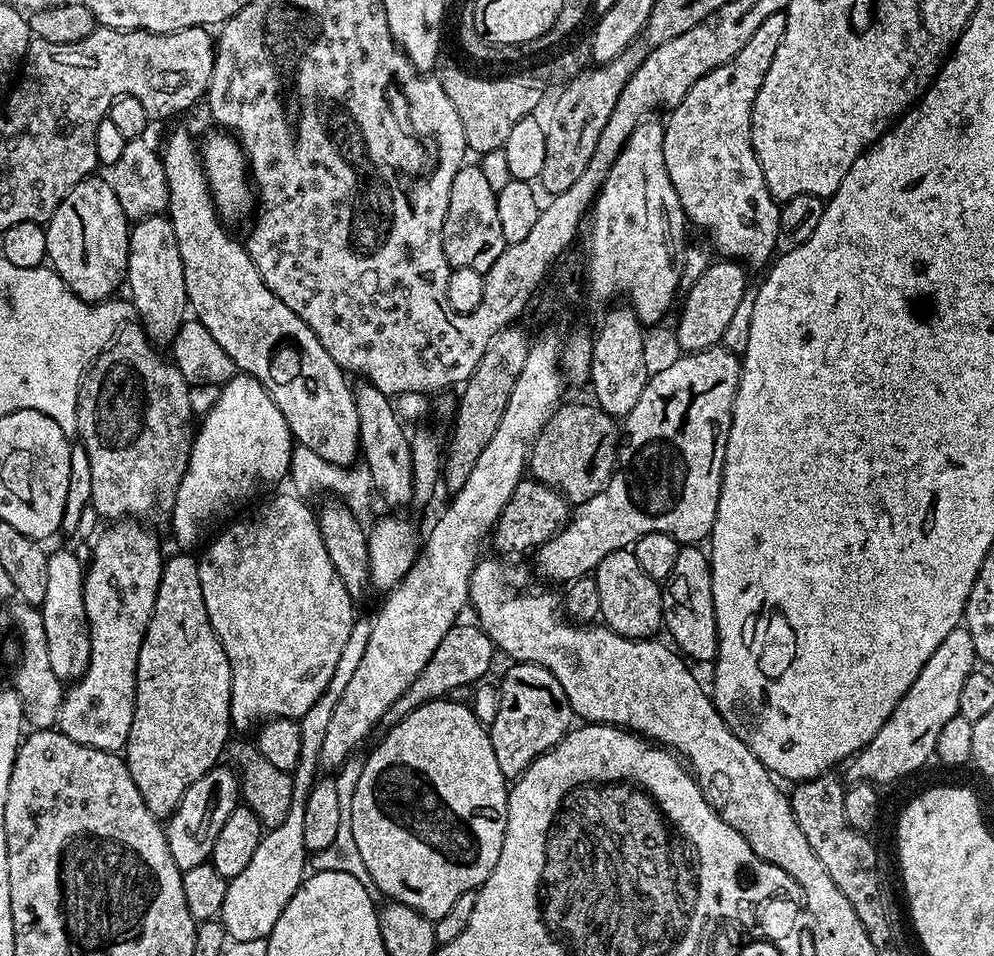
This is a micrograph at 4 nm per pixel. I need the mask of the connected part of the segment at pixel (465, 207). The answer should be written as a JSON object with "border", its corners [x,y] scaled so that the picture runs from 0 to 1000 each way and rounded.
{"border":[[[468,169],[457,182],[457,190],[453,195],[453,215],[447,229],[447,265],[455,280],[472,280],[491,287],[503,272],[503,267],[509,264],[505,249],[505,236],[501,233],[501,211],[499,201],[493,195],[493,189],[487,185],[482,171]]]}

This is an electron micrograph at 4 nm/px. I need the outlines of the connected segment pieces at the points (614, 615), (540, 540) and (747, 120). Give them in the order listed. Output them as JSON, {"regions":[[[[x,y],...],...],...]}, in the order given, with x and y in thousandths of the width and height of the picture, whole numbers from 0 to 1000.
{"regions":[[[[627,573],[610,579],[610,584],[602,588],[598,606],[602,613],[603,647],[614,659],[635,669],[654,669],[661,664],[660,660],[667,658],[665,612],[642,592],[639,576]]],[[[528,500],[521,504],[517,517],[513,517],[513,525],[509,525],[499,549],[495,551],[493,569],[495,565],[496,571],[503,577],[534,578],[563,555],[570,548],[572,539],[573,527],[567,518],[545,504]]],[[[792,12],[775,15],[734,65],[694,90],[690,103],[671,118],[668,130],[666,165],[670,165],[670,182],[674,182],[691,233],[705,238],[725,269],[743,272],[754,281],[768,281],[782,267],[781,254],[787,251],[785,213],[775,203],[759,161],[757,116],[783,44],[791,36],[792,18]]]]}

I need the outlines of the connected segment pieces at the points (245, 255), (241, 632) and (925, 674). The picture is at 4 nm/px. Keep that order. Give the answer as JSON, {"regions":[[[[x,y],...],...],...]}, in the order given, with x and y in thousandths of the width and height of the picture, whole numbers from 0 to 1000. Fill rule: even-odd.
{"regions":[[[[173,138],[169,142],[169,147],[163,151],[163,166],[165,168],[165,177],[167,178],[167,190],[169,191],[169,221],[167,223],[170,232],[175,241],[175,249],[179,253],[179,266],[183,266],[183,287],[187,291],[187,308],[189,309],[189,322],[194,326],[196,334],[200,335],[203,341],[207,341],[207,345],[211,345],[215,356],[219,358],[223,366],[231,371],[233,380],[238,386],[248,393],[254,393],[258,397],[264,400],[265,406],[275,416],[277,424],[284,430],[285,436],[288,437],[290,449],[292,449],[295,459],[305,469],[312,470],[324,479],[325,482],[332,483],[334,486],[344,486],[346,488],[354,487],[359,484],[362,477],[362,442],[358,436],[358,412],[355,403],[348,400],[347,388],[342,384],[342,381],[336,379],[331,370],[331,367],[324,362],[324,358],[320,357],[320,351],[312,345],[312,341],[308,341],[308,337],[304,337],[304,333],[300,333],[300,328],[296,328],[296,324],[292,324],[292,320],[288,320],[288,316],[284,316],[284,312],[280,312],[272,303],[272,299],[268,299],[268,295],[264,295],[264,287],[260,287],[260,278],[256,278],[256,274],[252,270],[248,258],[244,254],[241,255],[228,243],[226,231],[223,229],[220,222],[217,220],[217,212],[213,210],[213,200],[209,198],[209,188],[205,185],[205,173],[202,164],[199,162],[199,151],[193,147],[193,142],[189,138]]],[[[293,518],[278,519],[246,544],[230,547],[226,556],[218,555],[217,566],[199,586],[199,605],[203,609],[209,650],[231,692],[233,760],[237,764],[275,751],[306,749],[328,722],[348,676],[348,667],[352,667],[356,647],[354,623],[344,613],[332,579],[328,579],[319,537],[315,532],[313,536],[301,518]]],[[[973,655],[956,659],[952,667],[948,667],[944,680],[936,684],[932,697],[920,709],[920,718],[907,726],[907,734],[899,738],[899,747],[891,751],[887,764],[879,768],[879,772],[866,787],[852,796],[853,820],[876,818],[882,822],[897,820],[916,808],[922,808],[935,794],[939,794],[944,768],[948,768],[948,759],[956,755],[956,751],[964,748],[966,740],[964,730],[968,730],[968,718],[972,709],[983,698],[984,687],[980,680],[980,667],[976,667]]]]}

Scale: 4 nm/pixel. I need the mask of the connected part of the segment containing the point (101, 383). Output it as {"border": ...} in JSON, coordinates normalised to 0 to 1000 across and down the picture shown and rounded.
{"border":[[[122,338],[117,344],[117,353],[113,355],[113,359],[106,364],[105,369],[98,377],[93,378],[89,388],[85,391],[85,396],[80,399],[78,425],[74,428],[74,435],[76,435],[76,448],[80,451],[79,463],[84,464],[87,475],[91,475],[91,521],[93,522],[91,531],[94,537],[97,535],[99,539],[106,540],[106,545],[109,546],[126,542],[146,542],[145,540],[151,539],[156,531],[172,532],[173,527],[177,524],[179,508],[187,496],[195,455],[194,445],[189,445],[193,439],[194,407],[176,380],[170,379],[168,376],[165,378],[163,373],[157,372],[156,367],[158,368],[158,365],[140,338]]]}

